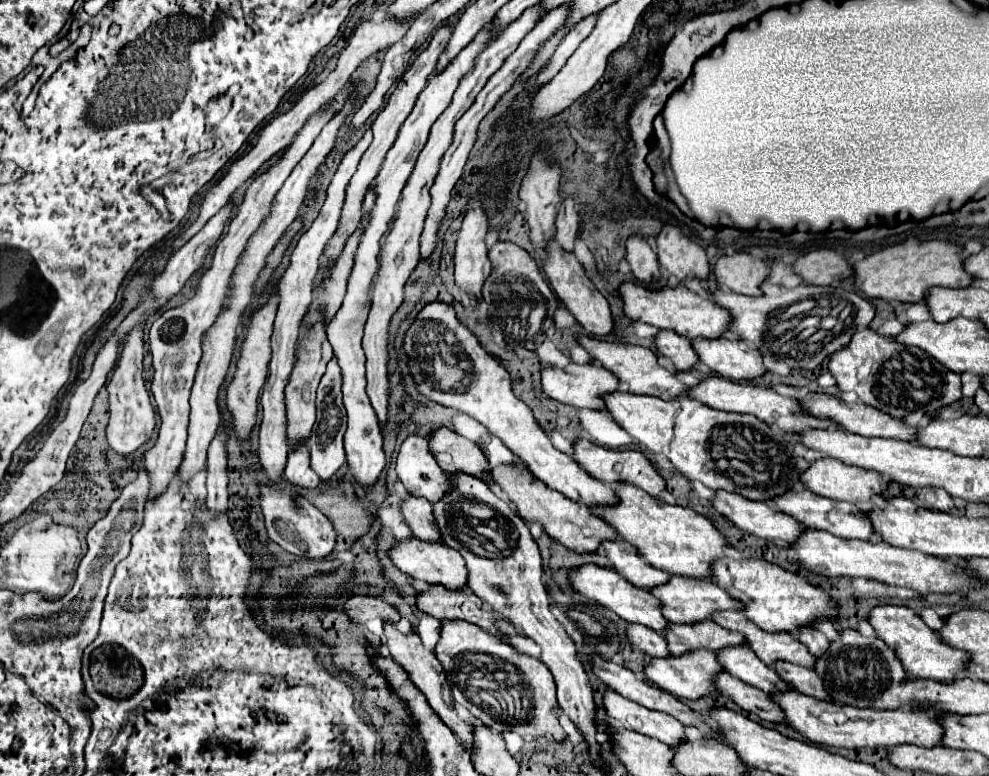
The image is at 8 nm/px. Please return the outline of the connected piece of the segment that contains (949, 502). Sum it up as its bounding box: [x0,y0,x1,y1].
[917,488,955,512]

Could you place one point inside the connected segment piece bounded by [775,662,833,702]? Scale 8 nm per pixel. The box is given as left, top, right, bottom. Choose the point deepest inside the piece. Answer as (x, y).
(806, 681)

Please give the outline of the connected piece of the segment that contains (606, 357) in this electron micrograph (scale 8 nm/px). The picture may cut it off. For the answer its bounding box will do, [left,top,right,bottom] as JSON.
[579,336,689,400]

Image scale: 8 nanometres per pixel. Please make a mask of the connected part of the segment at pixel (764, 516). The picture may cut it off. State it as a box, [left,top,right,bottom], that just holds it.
[713,492,805,546]

